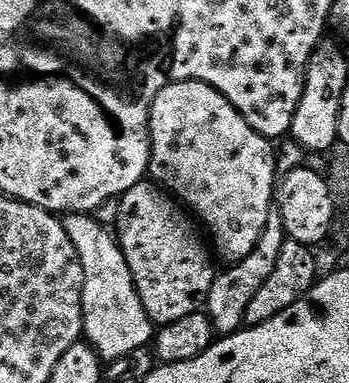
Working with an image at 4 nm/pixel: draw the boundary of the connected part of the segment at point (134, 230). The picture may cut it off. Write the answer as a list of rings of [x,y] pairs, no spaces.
[[[143,182],[125,192],[120,198],[119,206],[120,214],[116,225],[118,245],[121,246],[124,258],[128,262],[128,270],[132,270],[138,297],[151,322],[158,326],[180,322],[180,318],[188,318],[188,314],[199,311],[212,290],[216,267],[214,268],[215,261],[212,259],[207,241],[198,237],[199,229],[195,221],[184,211],[183,205],[163,191],[157,183]]]

